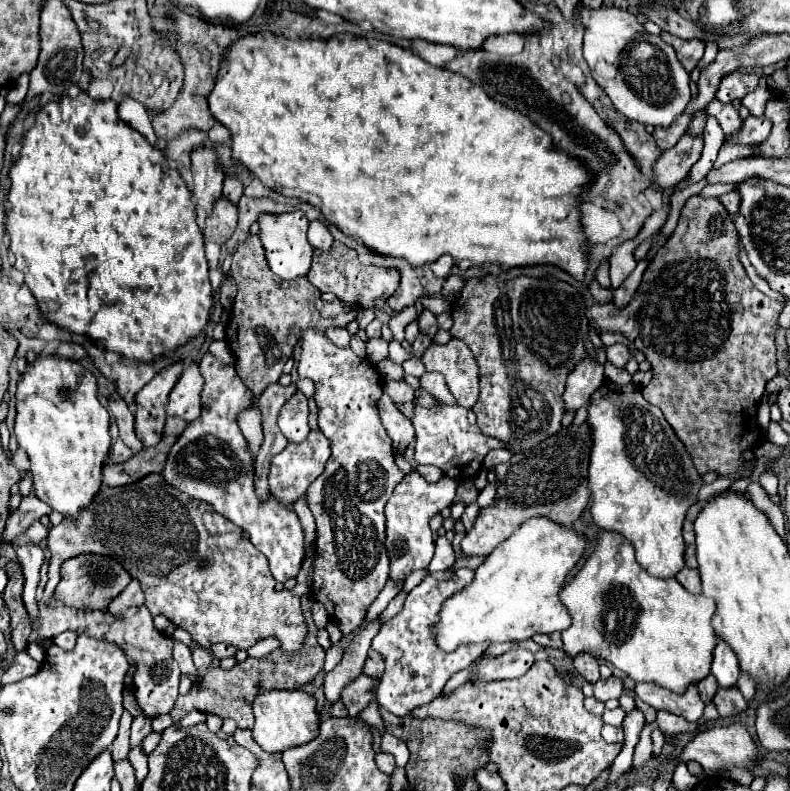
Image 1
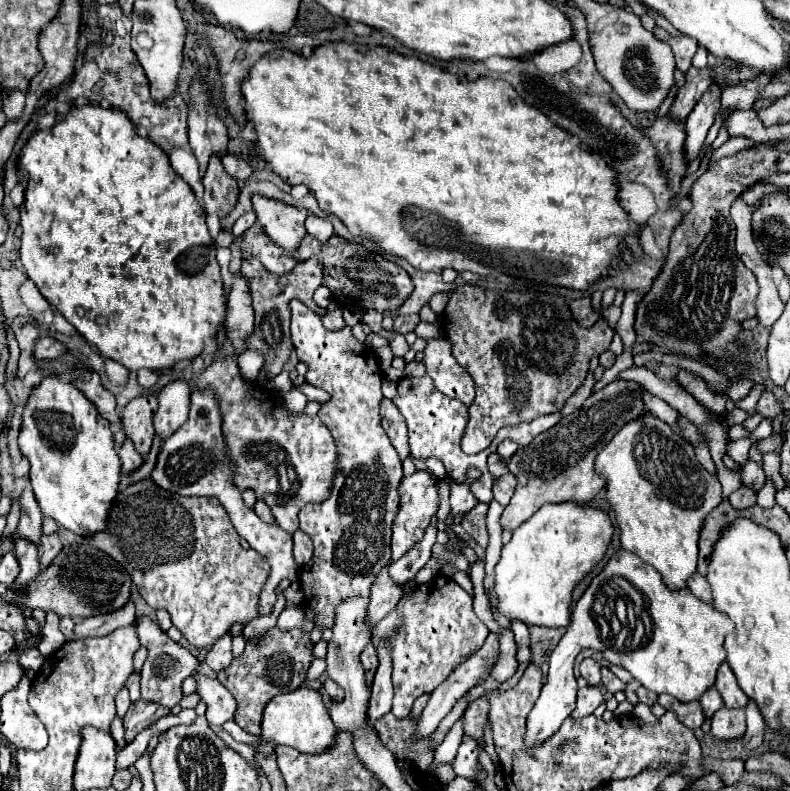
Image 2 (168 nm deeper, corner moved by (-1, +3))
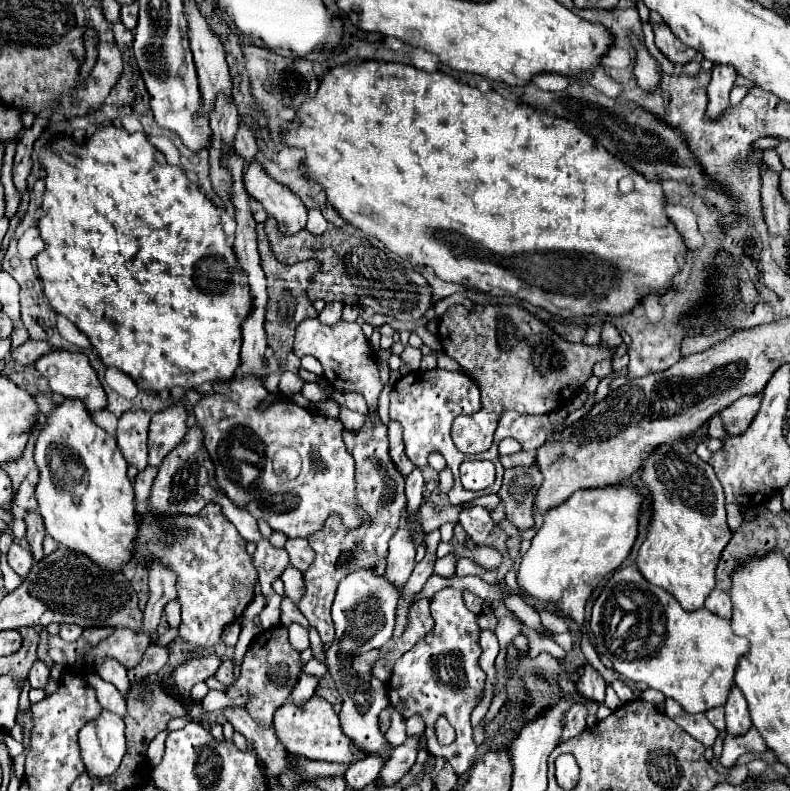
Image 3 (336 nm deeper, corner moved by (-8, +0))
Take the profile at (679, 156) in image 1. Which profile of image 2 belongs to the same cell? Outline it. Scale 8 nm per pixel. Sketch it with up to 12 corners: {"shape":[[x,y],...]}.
{"shape":[[720,86],[710,88],[686,118],[688,160],[698,156],[720,110]]}

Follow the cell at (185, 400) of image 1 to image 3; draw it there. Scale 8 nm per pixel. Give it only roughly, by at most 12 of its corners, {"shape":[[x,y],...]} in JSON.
{"shape":[[171,405],[151,417],[149,465],[187,433],[187,409]]}

